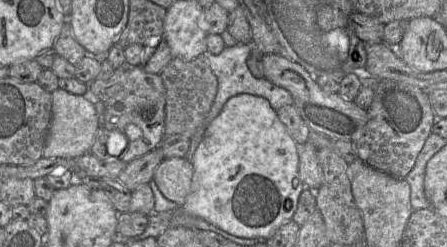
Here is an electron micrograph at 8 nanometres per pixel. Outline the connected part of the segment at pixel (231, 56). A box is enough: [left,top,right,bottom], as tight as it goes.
[197,41,293,124]

